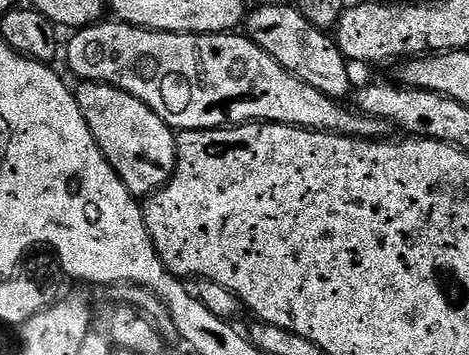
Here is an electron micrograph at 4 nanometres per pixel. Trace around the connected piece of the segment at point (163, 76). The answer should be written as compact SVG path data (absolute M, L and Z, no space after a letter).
M101 21L94 24L93 27L79 28L73 34L76 36L69 43L67 40L66 55L68 51L69 69L77 75L77 80L89 83L109 83L111 87L121 87L123 91L130 93L134 97L138 97L138 101L142 101L150 109L154 109L154 113L158 113L158 117L162 117L162 121L166 121L169 127L175 129L177 132L217 131L220 127L238 127L242 123L285 123L291 127L305 127L307 131L328 131L331 135L349 135L351 139L379 140L381 137L389 134L389 124L383 123L381 119L375 119L369 115L361 115L355 109L347 111L344 108L345 104L341 100L326 97L326 93L314 89L314 85L306 85L306 81L294 77L294 73L290 73L282 65L278 65L278 61L274 61L274 57L270 57L270 53L266 53L266 49L259 47L253 39L248 38L247 34L179 35L176 31L151 31L145 27L135 27L129 23L121 23L119 21L108 22Z

